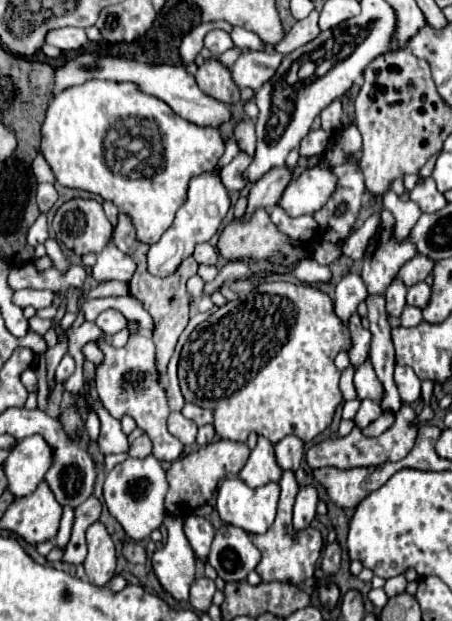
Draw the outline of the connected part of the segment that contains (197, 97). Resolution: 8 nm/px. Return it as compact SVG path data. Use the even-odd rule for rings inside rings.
M84 53L79 57L75 57L73 61L67 61L63 67L57 69L55 73L55 93L71 87L71 85L81 85L89 79L111 79L111 81L133 81L137 83L137 87L149 95L155 95L159 99L163 99L177 115L181 115L183 119L195 123L195 125L213 125L219 127L229 119L229 111L223 103L219 103L217 99L209 97L207 93L203 93L197 83L195 77L189 75L185 71L183 65L173 67L173 65L143 65L139 61L126 59L121 56L108 56L104 54Z

